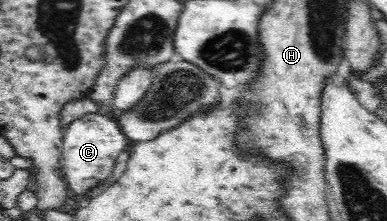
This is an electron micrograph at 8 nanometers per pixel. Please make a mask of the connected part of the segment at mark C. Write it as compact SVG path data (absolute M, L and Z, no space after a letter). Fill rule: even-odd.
M92 113L71 121L63 130L60 145L60 167L63 181L72 193L82 195L89 190L96 190L105 179L110 177L112 163L123 150L129 150L128 138L116 120Z

